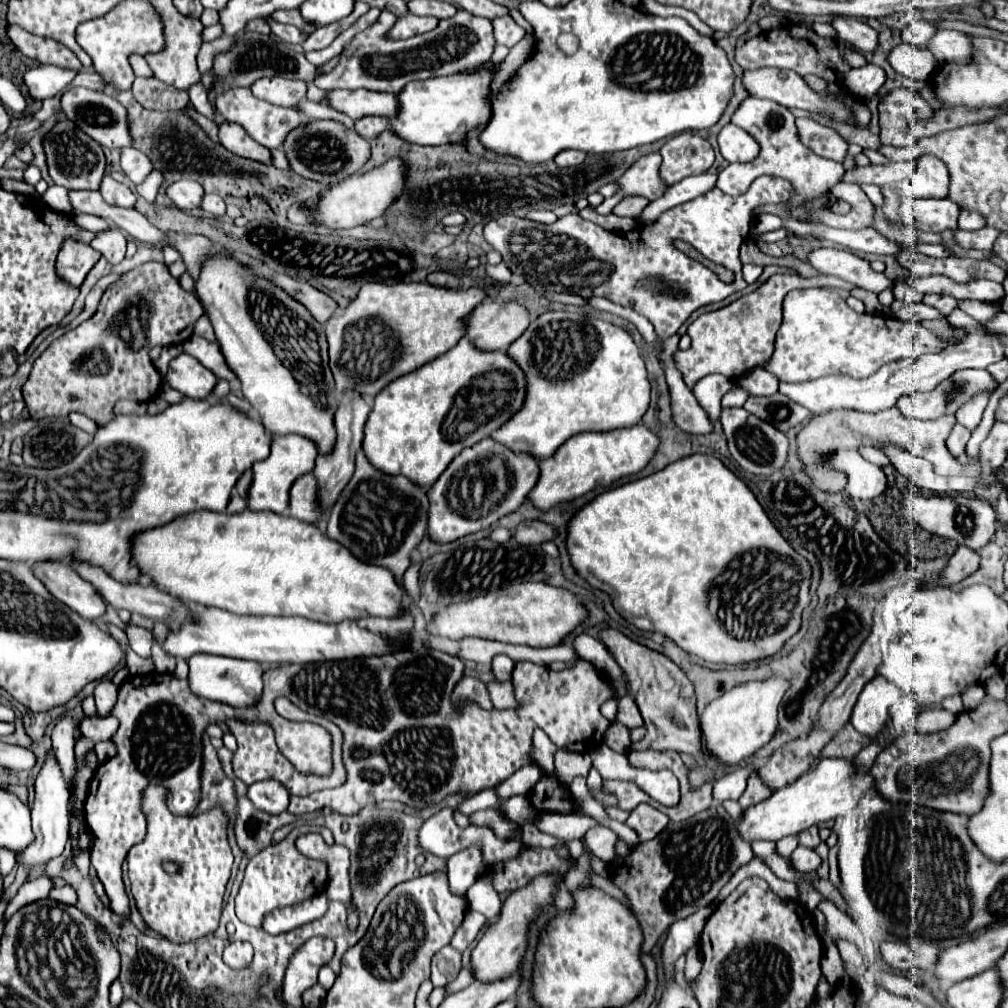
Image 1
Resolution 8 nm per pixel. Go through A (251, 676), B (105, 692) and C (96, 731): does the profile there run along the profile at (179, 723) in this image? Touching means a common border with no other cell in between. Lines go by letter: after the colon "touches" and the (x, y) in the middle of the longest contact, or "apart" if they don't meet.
A: touches (202, 697)
B: touches (115, 701)
C: touches (118, 724)

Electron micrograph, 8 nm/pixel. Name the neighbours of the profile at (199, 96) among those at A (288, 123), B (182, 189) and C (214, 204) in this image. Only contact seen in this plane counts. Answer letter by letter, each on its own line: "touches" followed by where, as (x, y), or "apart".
A: touches (219, 113)
B: apart
C: apart

